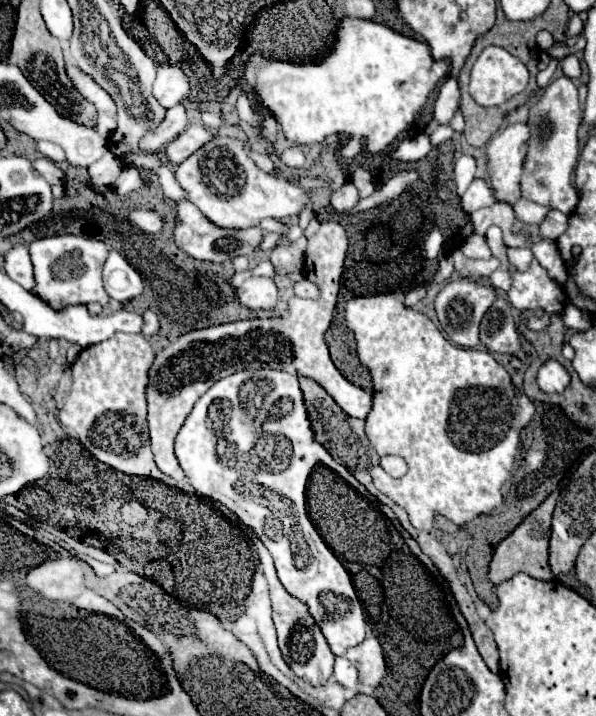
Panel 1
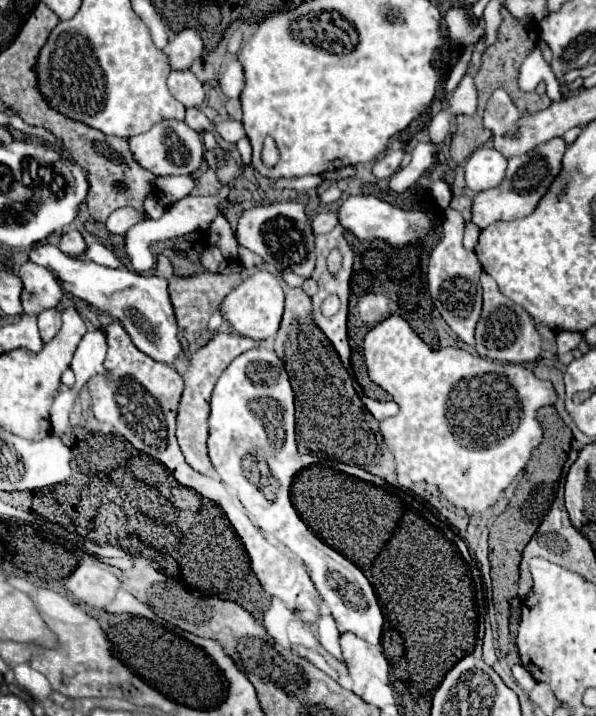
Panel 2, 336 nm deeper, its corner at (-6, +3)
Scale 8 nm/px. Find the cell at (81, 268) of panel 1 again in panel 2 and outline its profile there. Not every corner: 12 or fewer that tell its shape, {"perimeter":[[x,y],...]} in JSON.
{"perimeter":[[75,229],[65,231],[57,247],[71,257],[83,259],[87,243]]}

